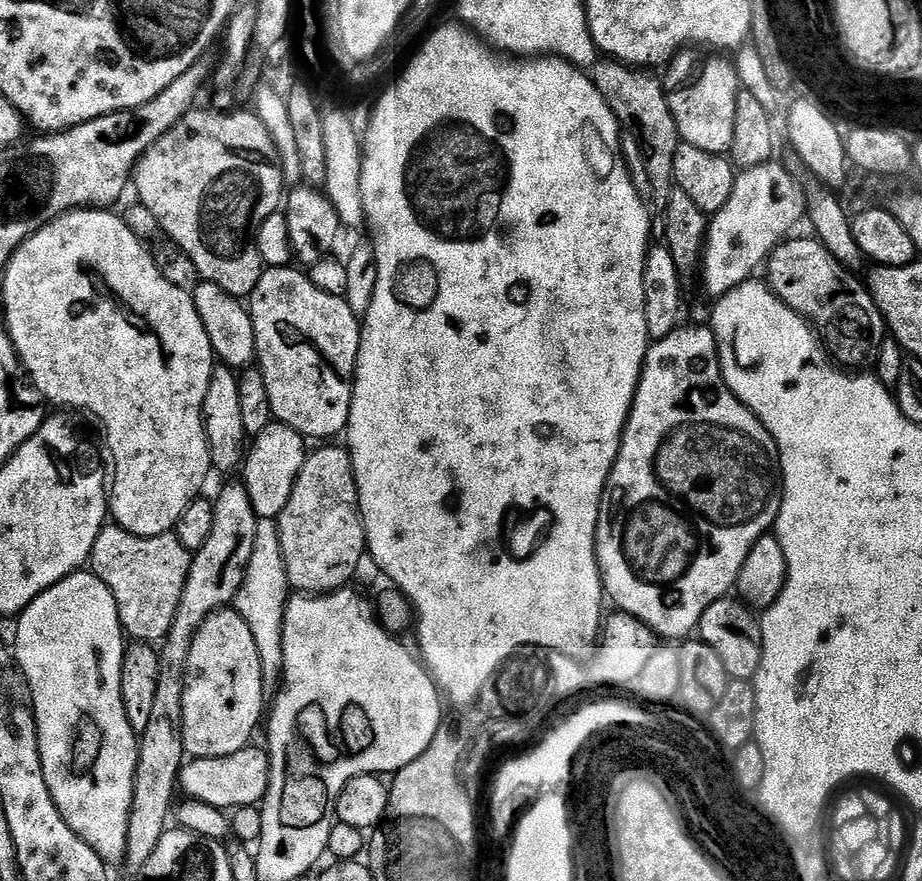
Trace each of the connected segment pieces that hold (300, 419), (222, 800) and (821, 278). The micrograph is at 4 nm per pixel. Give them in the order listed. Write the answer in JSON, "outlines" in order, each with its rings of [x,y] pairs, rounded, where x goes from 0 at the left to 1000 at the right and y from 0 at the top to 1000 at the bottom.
{"outlines":[[[[317,302],[292,303],[273,330],[271,353],[275,365],[280,417],[287,427],[296,473],[335,501],[356,502],[361,498],[360,454],[382,454],[382,431],[386,428],[393,363],[384,356],[384,352],[380,352],[372,336],[345,329],[333,311],[320,309],[319,305]]],[[[270,847],[241,860],[208,860],[195,873],[194,893],[200,894],[200,904],[223,910],[233,917],[255,919],[281,914],[291,894],[293,883],[292,862],[285,848]]],[[[885,270],[851,271],[837,283],[831,295],[832,321],[852,347],[879,364],[899,405],[920,420],[937,420],[949,414],[961,385],[959,358],[941,333],[938,319],[923,313],[921,306],[902,291]]]]}

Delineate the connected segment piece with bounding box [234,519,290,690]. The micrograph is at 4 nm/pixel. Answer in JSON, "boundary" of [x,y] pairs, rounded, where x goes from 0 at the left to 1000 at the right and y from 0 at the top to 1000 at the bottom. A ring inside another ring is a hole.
{"boundary":[[[280,589],[280,606],[275,606],[275,629],[271,629],[265,659],[254,682],[254,692],[264,701],[267,711],[271,711],[271,720],[275,720],[275,733],[280,733],[284,770],[287,782],[291,783],[298,782],[308,765],[306,711],[313,680],[315,666],[307,636],[307,622],[304,619],[303,597],[299,590]]]}

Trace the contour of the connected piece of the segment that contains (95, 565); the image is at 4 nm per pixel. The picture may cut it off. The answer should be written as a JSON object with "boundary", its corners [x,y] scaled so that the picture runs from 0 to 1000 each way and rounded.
{"boundary":[[[115,597],[102,615],[98,645],[107,658],[115,661],[119,674],[124,674],[124,683],[128,688],[136,719],[148,729],[170,729],[169,726],[176,725],[185,715],[187,708],[192,707],[191,694],[195,690],[197,670],[204,659],[208,633],[209,628],[204,627],[202,620],[197,620],[197,615],[189,606],[146,608],[136,599]]]}

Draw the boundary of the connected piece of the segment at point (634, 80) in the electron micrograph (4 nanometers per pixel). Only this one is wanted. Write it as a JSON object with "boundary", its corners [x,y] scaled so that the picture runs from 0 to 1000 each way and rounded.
{"boundary":[[[663,66],[648,67],[646,74],[640,78],[640,85],[649,107],[653,107],[653,111],[662,120],[674,146],[678,151],[685,150],[690,158],[690,168],[698,180],[698,200],[703,203],[708,220],[716,229],[723,228],[731,212],[731,175],[740,160],[735,143],[731,138],[731,129],[727,129],[718,91],[706,81],[687,77],[684,73]]]}

